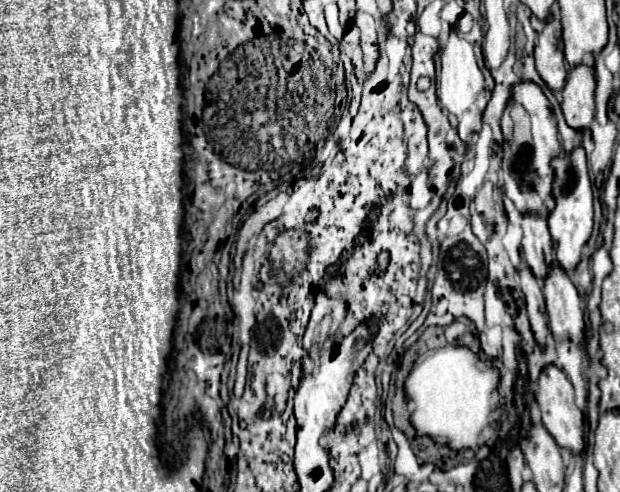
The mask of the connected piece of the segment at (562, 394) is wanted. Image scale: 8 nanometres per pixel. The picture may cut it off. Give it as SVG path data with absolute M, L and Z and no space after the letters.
M547 367L541 377L539 377L539 391L537 391L537 403L541 407L541 417L545 429L553 435L555 443L571 453L583 453L583 411L575 405L575 395L573 395L573 385L569 383L567 375L559 371L557 367Z

